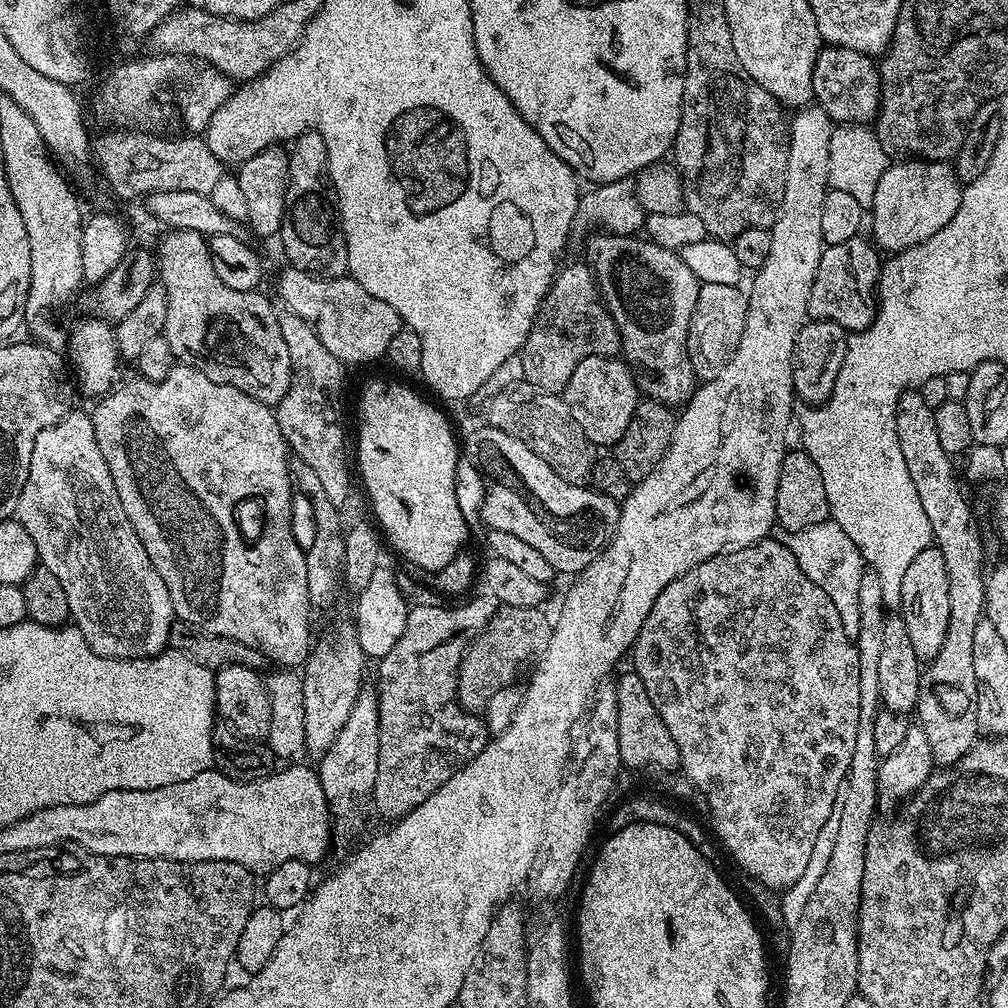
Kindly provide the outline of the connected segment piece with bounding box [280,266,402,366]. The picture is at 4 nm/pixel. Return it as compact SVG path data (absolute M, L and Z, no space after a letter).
M291 266L285 267L280 276L280 296L291 315L302 318L338 358L341 364L368 364L371 360L387 357L390 338L398 334L402 326L400 315L394 306L386 306L382 298L374 298L374 294L366 294L358 282L348 276L340 276L337 280L322 280Z

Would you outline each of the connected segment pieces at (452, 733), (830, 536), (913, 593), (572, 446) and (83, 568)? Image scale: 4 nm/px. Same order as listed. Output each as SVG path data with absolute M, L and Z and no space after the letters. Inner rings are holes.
M484 590L481 593L481 596L473 595L471 598L468 598L473 598L473 600L465 599L463 602L453 603L456 604L453 608L449 608L449 606L444 604L440 606L409 607L408 617L406 618L406 630L402 630L398 642L394 642L394 650L390 650L390 654L379 657L378 664L380 664L380 669L376 672L376 685L374 685L376 701L378 702L378 778L376 779L376 788L372 791L371 799L374 801L374 804L376 800L377 814L382 819L388 820L384 822L401 820L410 810L422 806L422 802L426 802L426 798L430 798L430 794L434 794L434 790L441 788L463 764L470 763L474 757L482 754L482 750L488 744L490 733L483 719L479 715L461 708L460 702L456 698L456 672L460 668L464 651L467 650L470 641L488 625L490 618L494 618L497 608L501 607L499 598L492 592Z
M825 522L816 528L807 528L804 530L804 540L800 540L800 536L795 536L793 532L787 530L781 531L778 539L790 550L790 554L794 554L794 558L800 556L800 544L804 544L802 568L808 568L806 578L810 578L815 584L822 586L822 590L826 590L830 602L834 602L834 610L838 610L838 618L842 618L846 634L855 638L859 630L859 614L858 594L854 583L858 576L857 570L855 571L856 564L858 565L858 553L854 542L850 542L847 534L839 531L831 522ZM832 576L840 576L840 584L836 584Z
M930 546L914 557L914 562L910 562L902 578L898 612L906 622L914 654L918 654L921 662L936 657L938 650L942 650L942 642L946 642L946 628L950 626L950 578L946 558L942 558L939 548Z
M520 382L515 386L502 389L500 393L488 398L486 406L488 409L485 410L484 416L488 419L485 420L487 427L497 428L526 442L526 446L530 446L530 450L534 450L534 454L538 454L538 458L542 458L546 462L546 466L550 466L550 470L554 470L554 474L558 474L558 478L571 484L584 484L591 477L592 468L598 459L597 445L592 444L590 438L586 438L586 434L582 434L582 426L578 426L578 422L574 422L570 410L559 395L543 392L533 384Z
M87 411L67 412L62 419L54 422L54 426L46 426L46 430L42 430L38 434L38 438L34 438L34 454L30 454L30 474L26 474L26 486L22 486L15 519L19 520L22 526L26 526L26 534L30 534L30 538L34 538L39 563L51 570L52 573L58 574L58 582L62 582L62 586L66 590L66 602L70 602L71 623L83 634L86 642L95 652L103 656L113 656L116 660L143 660L149 656L159 656L168 648L170 626L174 622L170 590L166 590L166 582L162 582L158 570L154 570L130 518L126 518L126 510L122 510L122 498L118 498L118 490L114 486L110 466L106 462L106 458L102 458L98 438L94 438L94 422Z

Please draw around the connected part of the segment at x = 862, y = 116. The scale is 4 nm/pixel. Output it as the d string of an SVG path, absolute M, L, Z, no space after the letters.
M821 47L814 64L815 103L836 124L868 126L880 114L880 70L877 61L858 50Z

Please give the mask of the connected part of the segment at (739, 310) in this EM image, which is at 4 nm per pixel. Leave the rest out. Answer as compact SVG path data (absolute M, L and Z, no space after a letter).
M700 285L698 302L694 302L694 314L690 318L688 331L688 357L697 381L718 378L722 366L726 366L726 362L730 362L730 358L738 350L738 342L742 338L742 330L748 317L748 297L740 291L734 285Z

